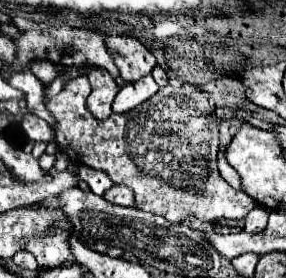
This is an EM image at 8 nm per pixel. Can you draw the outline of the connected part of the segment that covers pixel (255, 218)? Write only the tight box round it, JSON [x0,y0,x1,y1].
[244,205,270,233]

